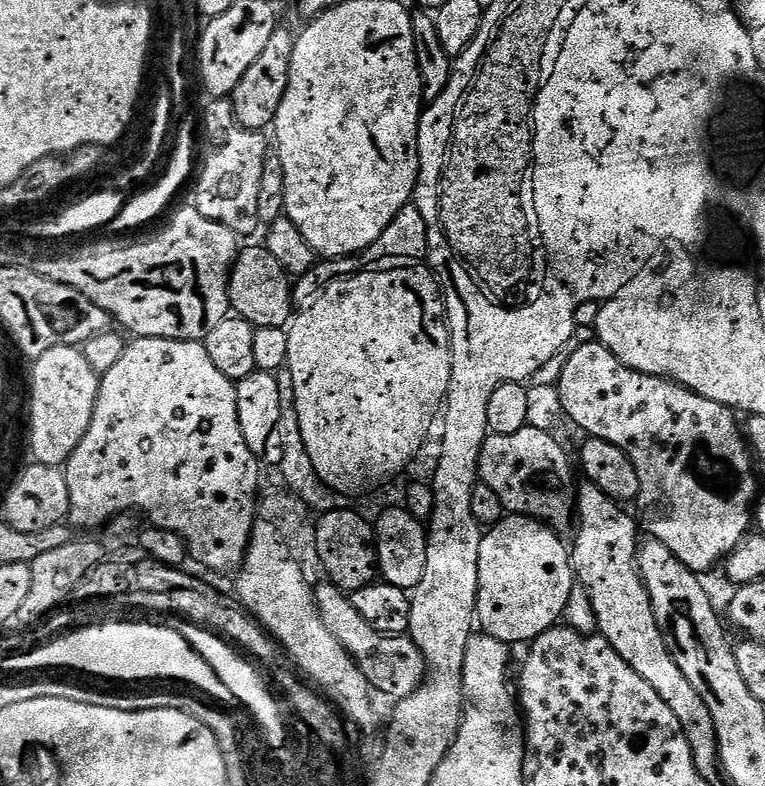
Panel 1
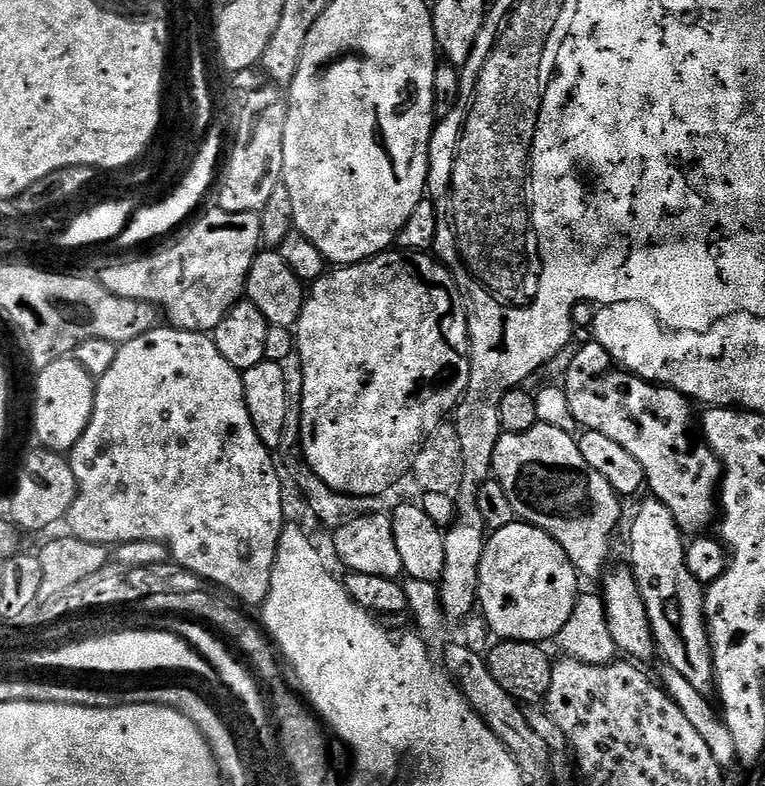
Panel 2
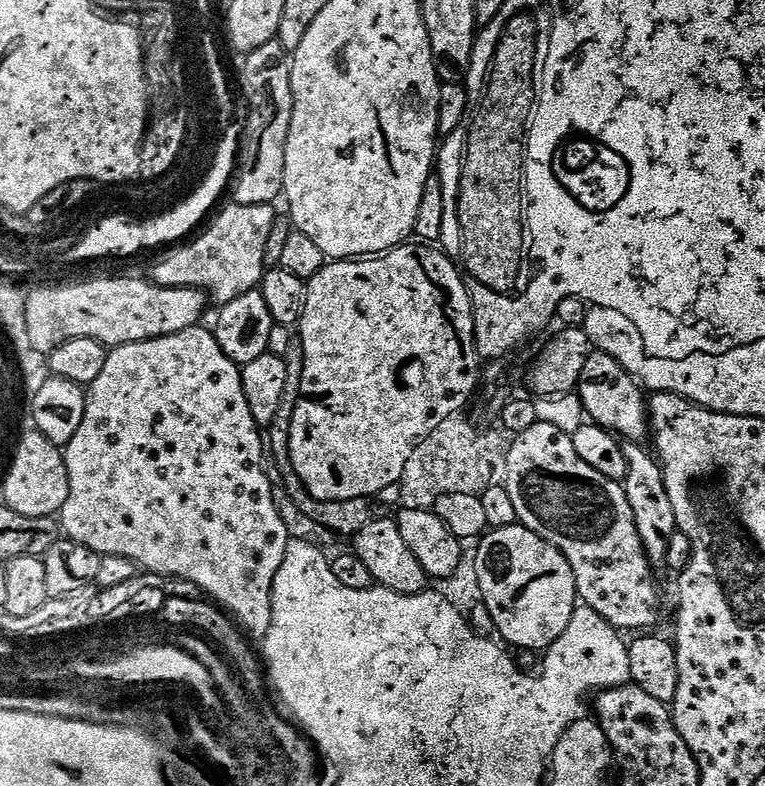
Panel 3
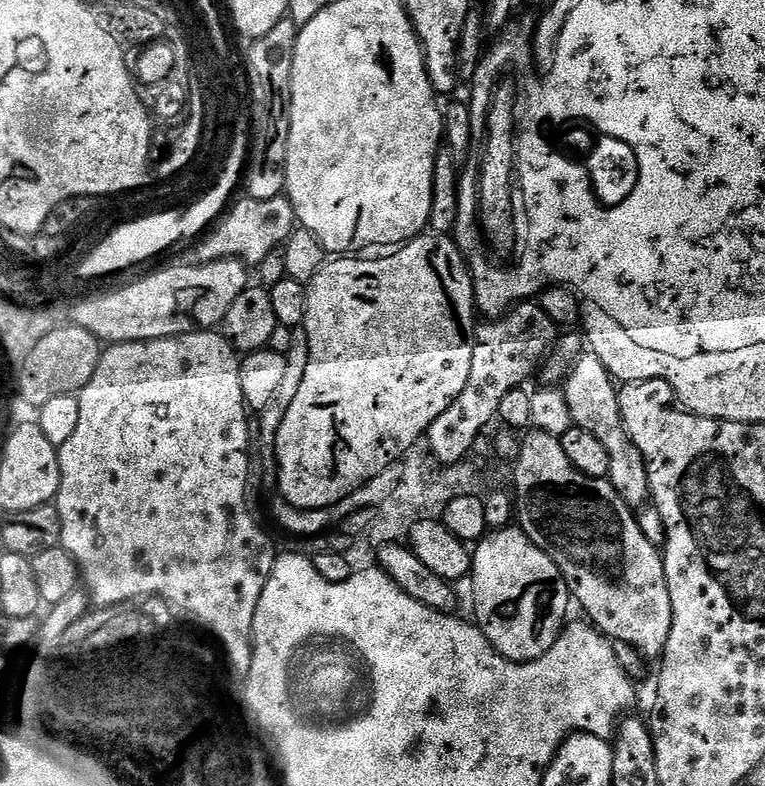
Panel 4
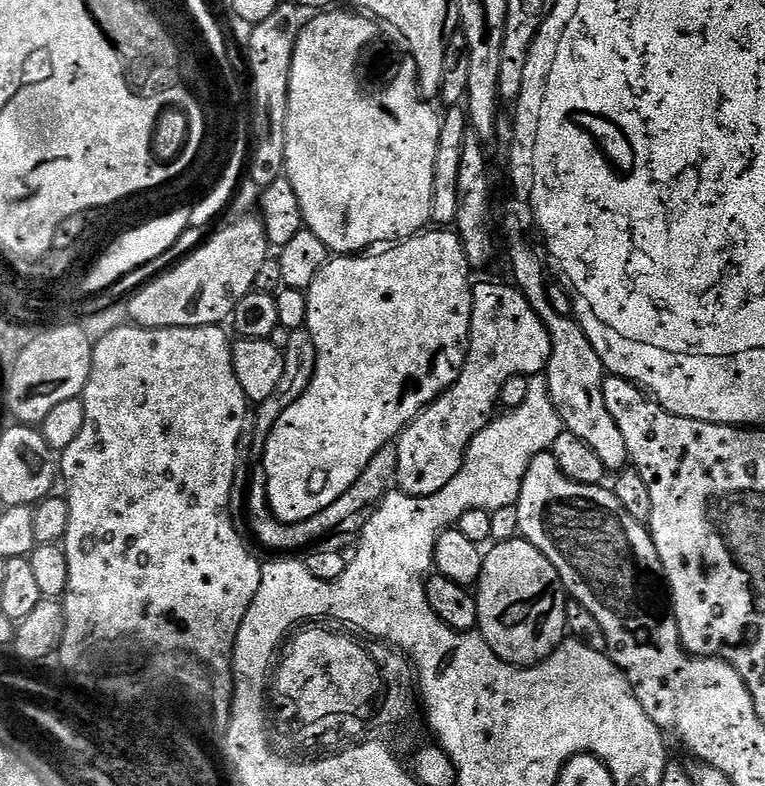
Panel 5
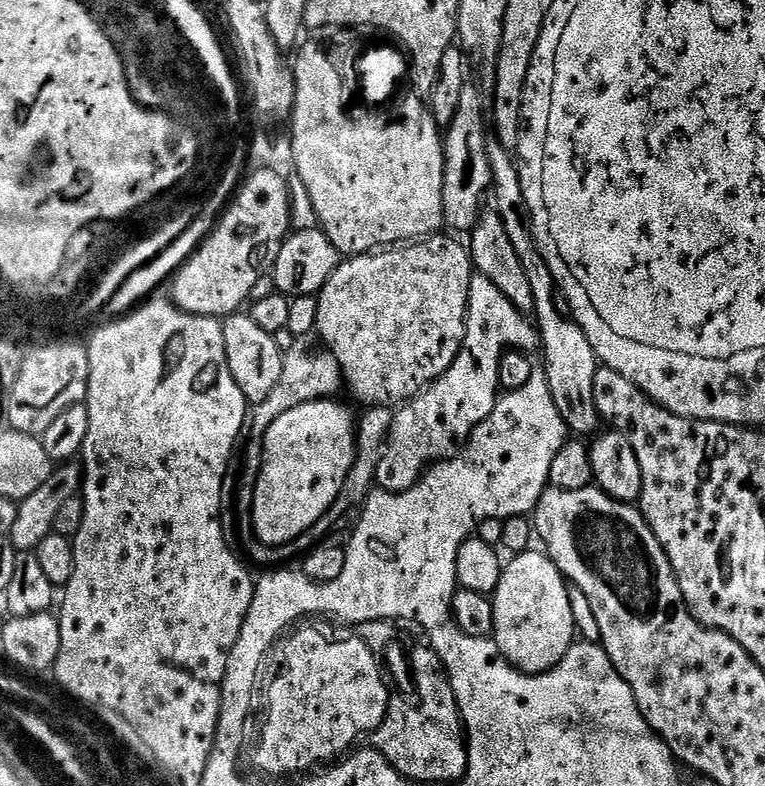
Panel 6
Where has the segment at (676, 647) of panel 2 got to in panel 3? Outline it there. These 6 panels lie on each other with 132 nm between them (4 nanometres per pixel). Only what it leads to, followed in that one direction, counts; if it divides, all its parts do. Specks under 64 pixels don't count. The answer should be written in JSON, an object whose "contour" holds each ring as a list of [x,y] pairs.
{"contour":[[[639,443],[624,444],[628,476],[622,483],[626,498],[630,502],[630,510],[634,510],[634,522],[642,538],[642,546],[648,551],[648,558],[653,565],[660,566],[664,564],[670,538],[678,529],[674,518],[674,506],[670,506],[670,494],[666,494],[664,470],[660,467],[657,457],[649,449],[648,452]]]}

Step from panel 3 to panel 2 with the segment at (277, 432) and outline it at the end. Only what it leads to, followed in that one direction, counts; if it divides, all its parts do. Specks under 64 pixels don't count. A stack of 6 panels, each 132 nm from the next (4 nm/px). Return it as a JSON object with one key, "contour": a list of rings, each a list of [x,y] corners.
{"contour":[[[293,351],[289,357],[284,358],[280,363],[282,372],[285,375],[286,387],[286,415],[285,426],[282,429],[279,446],[276,449],[276,456],[283,470],[283,473],[294,482],[297,490],[302,494],[307,506],[311,512],[329,528],[337,528],[344,524],[347,519],[354,516],[368,516],[370,513],[382,513],[389,515],[396,510],[398,506],[404,505],[400,494],[397,494],[397,487],[387,487],[381,494],[368,496],[346,495],[344,492],[334,491],[326,486],[313,470],[305,462],[303,457],[303,448],[301,446],[301,404],[302,404],[302,362],[301,356]]]}

